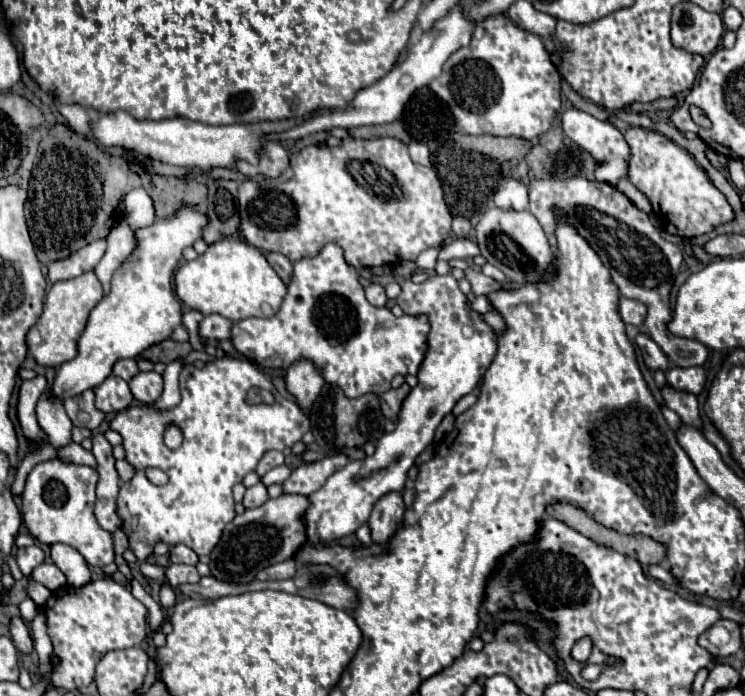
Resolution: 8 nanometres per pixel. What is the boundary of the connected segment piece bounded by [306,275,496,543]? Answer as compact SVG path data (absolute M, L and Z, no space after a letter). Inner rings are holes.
M434 275L424 283L412 283L406 279L396 301L404 313L424 313L430 319L430 349L418 371L418 385L404 399L396 429L378 441L374 455L360 461L350 461L316 493L310 495L310 507L306 511L306 535L310 543L330 543L354 533L362 523L368 521L374 503L382 495L402 491L408 469L414 465L414 459L434 441L434 431L444 415L452 413L458 399L478 385L496 355L496 333L480 319L476 311L470 309L466 295L458 289L458 281L452 275ZM464 325L474 329L470 337L464 335Z

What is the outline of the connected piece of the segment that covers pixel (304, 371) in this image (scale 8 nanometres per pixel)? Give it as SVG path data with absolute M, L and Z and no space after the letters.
M306 359L294 363L286 371L286 389L294 395L300 409L310 409L324 385L324 379L318 375L314 365Z

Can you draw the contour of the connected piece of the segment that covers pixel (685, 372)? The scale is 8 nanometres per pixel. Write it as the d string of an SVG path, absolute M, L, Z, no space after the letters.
M672 367L670 371L666 371L666 379L672 389L692 395L700 395L706 385L706 373L702 367Z

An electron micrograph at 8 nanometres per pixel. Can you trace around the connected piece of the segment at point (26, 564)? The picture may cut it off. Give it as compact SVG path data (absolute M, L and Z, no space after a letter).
M32 545L32 547L26 547L26 549L18 549L16 553L16 561L18 561L18 567L20 571L28 577L38 565L44 563L44 557L46 553L38 547L38 545Z

